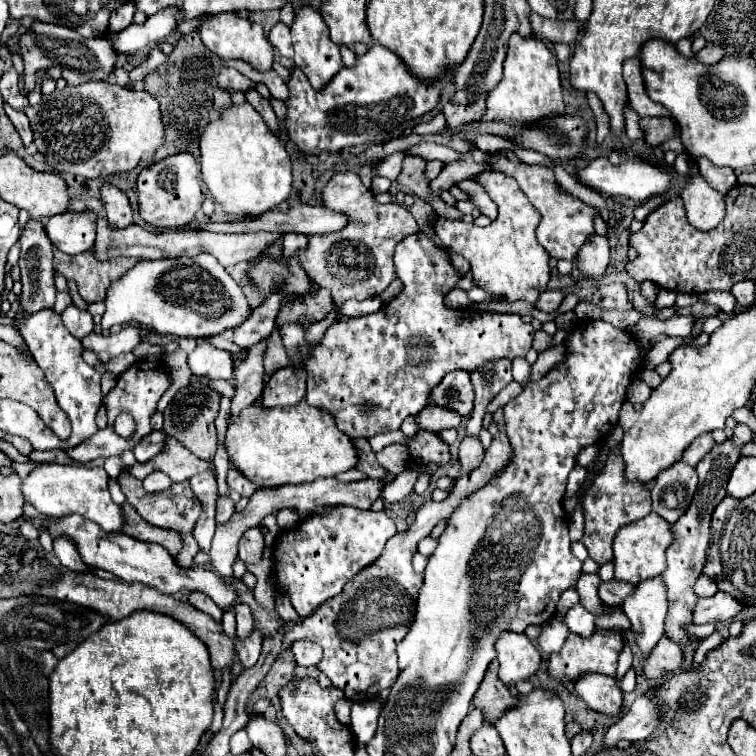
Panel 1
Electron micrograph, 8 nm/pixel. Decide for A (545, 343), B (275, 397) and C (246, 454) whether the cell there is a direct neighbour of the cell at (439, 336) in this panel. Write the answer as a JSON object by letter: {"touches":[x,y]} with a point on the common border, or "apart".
{"A":{"touches":[532,339]},"B":{"touches":[305,377]},"C":{"touches":[331,415]}}

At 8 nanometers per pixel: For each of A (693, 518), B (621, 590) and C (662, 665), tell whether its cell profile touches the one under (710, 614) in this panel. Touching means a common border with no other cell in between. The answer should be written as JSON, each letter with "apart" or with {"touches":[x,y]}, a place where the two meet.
{"A":{"touches":[693,611]},"B":"apart","C":"apart"}

